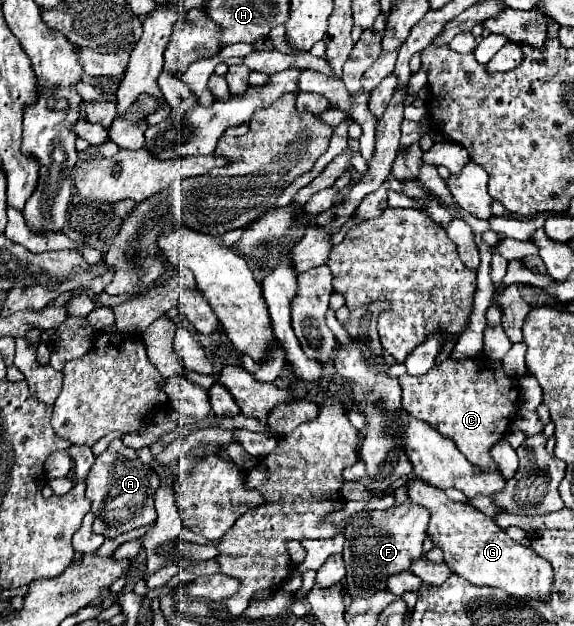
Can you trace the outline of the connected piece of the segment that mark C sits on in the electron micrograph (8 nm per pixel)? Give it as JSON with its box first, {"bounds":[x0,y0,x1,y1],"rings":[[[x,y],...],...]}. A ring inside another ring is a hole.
{"bounds":[401,358,517,472],"rings":[[[477,358],[477,360],[445,360],[441,366],[431,368],[423,376],[401,376],[401,406],[415,414],[415,418],[431,424],[441,436],[455,442],[465,458],[481,470],[495,472],[497,464],[491,456],[491,448],[503,440],[509,424],[517,412],[517,382],[509,378],[501,362]]]}

